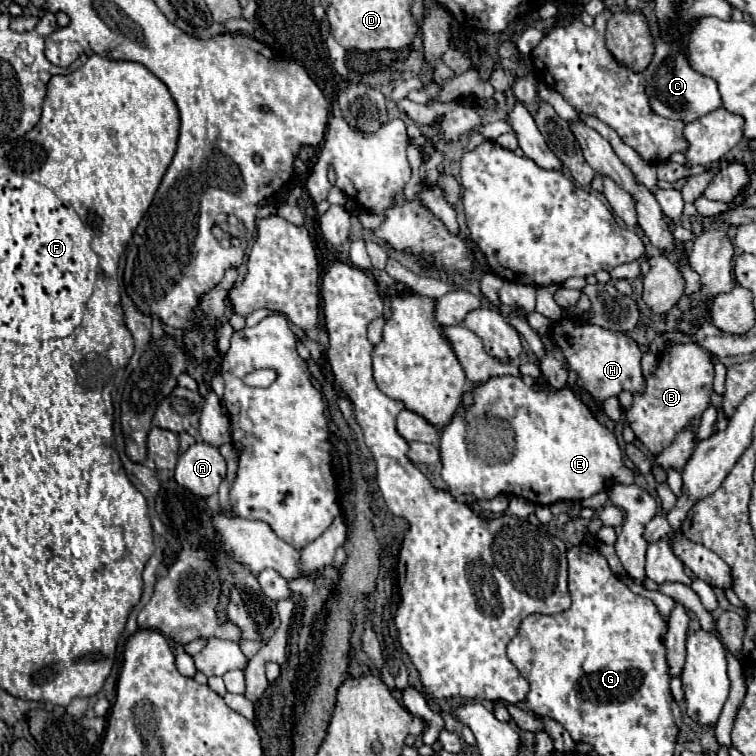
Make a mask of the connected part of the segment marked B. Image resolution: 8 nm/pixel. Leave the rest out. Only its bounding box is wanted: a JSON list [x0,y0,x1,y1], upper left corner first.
[627,343,713,455]

